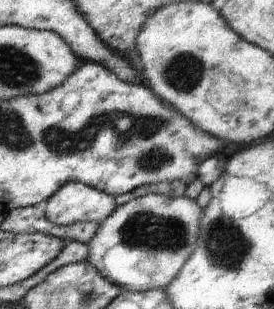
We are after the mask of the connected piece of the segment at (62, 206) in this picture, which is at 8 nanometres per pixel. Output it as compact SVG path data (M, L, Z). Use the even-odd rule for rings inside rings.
M72 181L40 207L51 223L68 226L85 222L102 224L118 206L112 195Z

